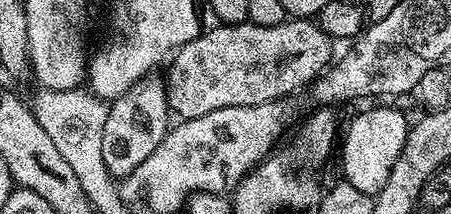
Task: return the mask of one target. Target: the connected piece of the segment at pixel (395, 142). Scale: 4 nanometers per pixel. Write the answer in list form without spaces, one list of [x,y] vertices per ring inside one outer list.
[[[373,107],[370,111],[361,111],[349,123],[349,128],[344,128],[343,138],[339,143],[339,158],[344,182],[355,185],[359,193],[367,193],[374,197],[387,185],[387,177],[391,177],[391,169],[395,169],[395,161],[399,159],[399,153],[403,151],[403,145],[409,136],[410,120],[405,120],[405,115],[401,111],[396,111],[393,107]]]

